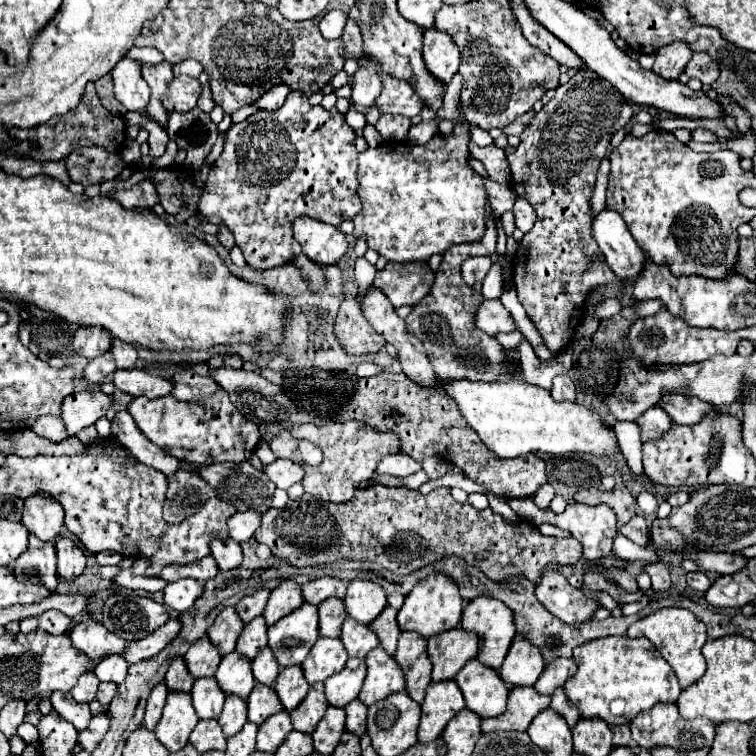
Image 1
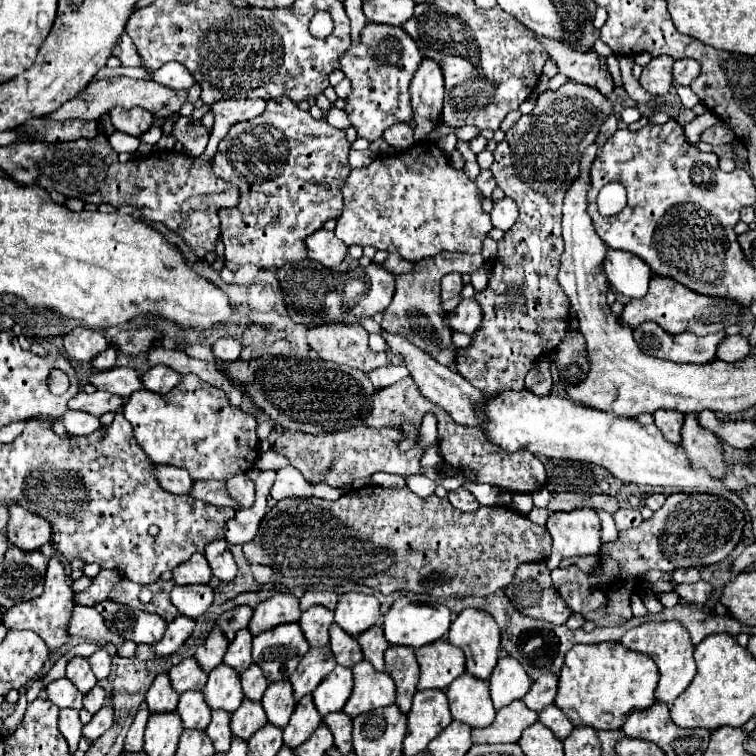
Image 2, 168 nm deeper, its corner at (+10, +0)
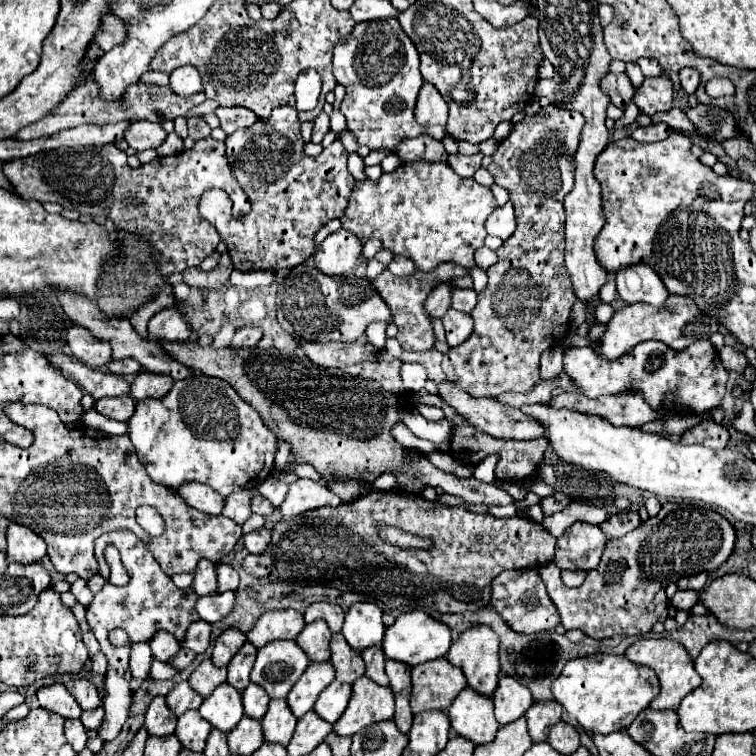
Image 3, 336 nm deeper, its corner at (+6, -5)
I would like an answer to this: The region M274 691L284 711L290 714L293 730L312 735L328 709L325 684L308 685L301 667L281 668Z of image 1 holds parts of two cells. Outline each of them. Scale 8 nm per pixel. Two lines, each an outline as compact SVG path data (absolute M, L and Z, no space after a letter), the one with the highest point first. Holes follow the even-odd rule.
M301 667L281 668L274 683L274 691L284 711L288 713L296 711L296 707L306 698L310 688Z
M314 684L306 694L306 698L296 707L296 711L289 712L293 730L312 735L328 706L325 697L325 684Z

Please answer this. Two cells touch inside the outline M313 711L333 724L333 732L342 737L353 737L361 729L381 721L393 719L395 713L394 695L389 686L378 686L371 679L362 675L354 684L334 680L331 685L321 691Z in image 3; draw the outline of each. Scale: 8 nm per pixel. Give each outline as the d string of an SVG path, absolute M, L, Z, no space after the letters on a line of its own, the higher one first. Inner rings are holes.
M365 674L352 684L350 702L340 719L333 724L333 732L352 738L365 727L393 719L394 713L394 695L389 686L378 686Z
M334 680L330 686L321 691L313 711L327 723L334 724L346 711L351 695L352 684L342 684L341 681Z

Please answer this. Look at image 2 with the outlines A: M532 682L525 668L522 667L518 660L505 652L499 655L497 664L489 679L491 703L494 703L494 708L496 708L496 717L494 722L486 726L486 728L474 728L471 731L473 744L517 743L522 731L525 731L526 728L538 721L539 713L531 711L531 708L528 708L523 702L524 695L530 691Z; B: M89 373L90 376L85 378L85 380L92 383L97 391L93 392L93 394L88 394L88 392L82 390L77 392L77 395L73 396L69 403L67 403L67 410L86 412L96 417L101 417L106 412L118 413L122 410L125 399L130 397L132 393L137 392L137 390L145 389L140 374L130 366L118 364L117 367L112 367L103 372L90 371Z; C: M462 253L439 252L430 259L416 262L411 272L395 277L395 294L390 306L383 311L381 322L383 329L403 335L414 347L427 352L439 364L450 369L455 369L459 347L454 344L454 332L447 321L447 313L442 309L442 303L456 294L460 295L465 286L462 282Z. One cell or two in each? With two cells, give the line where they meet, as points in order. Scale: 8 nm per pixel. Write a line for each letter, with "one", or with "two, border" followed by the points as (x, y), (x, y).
A: two, border (522, 699), (514, 699), (496, 711)
B: two, border (97, 391), (109, 391), (124, 399)
C: two, border (462, 273), (451, 271), (440, 280), (440, 297), (442, 301)

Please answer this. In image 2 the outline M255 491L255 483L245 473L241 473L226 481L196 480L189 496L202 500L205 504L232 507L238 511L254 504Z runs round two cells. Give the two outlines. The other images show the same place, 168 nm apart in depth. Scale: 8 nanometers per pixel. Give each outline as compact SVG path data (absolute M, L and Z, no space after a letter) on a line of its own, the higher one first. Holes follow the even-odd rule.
M237 474L226 479L225 486L230 498L236 501L241 509L249 508L255 501L255 483L245 474Z
M196 480L190 489L189 496L194 499L202 500L205 504L218 507L232 507L237 511L241 506L230 498L227 492L225 481L221 480Z

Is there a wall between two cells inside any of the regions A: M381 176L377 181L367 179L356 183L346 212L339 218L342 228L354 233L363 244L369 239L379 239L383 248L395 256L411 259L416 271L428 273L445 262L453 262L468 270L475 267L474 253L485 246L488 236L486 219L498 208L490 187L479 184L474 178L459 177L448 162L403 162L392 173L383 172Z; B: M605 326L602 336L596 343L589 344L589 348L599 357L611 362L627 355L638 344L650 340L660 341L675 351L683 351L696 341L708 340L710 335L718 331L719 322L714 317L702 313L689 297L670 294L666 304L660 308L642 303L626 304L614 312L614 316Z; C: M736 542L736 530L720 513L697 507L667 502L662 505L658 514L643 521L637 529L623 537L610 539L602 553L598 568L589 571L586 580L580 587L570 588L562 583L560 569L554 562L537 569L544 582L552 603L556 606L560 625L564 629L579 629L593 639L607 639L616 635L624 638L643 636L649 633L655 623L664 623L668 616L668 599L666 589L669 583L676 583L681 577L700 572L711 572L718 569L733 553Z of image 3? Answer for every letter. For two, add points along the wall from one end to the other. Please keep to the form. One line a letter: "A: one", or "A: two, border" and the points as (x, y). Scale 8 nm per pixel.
A: one
B: one
C: one

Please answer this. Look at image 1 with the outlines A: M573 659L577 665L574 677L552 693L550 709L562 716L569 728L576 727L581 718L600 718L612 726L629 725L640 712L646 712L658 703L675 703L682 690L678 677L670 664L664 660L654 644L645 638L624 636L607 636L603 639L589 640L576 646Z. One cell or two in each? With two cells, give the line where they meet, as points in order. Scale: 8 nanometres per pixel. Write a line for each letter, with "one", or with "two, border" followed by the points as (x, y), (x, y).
A: two, border (563, 688), (563, 694), (578, 710), (581, 717)

